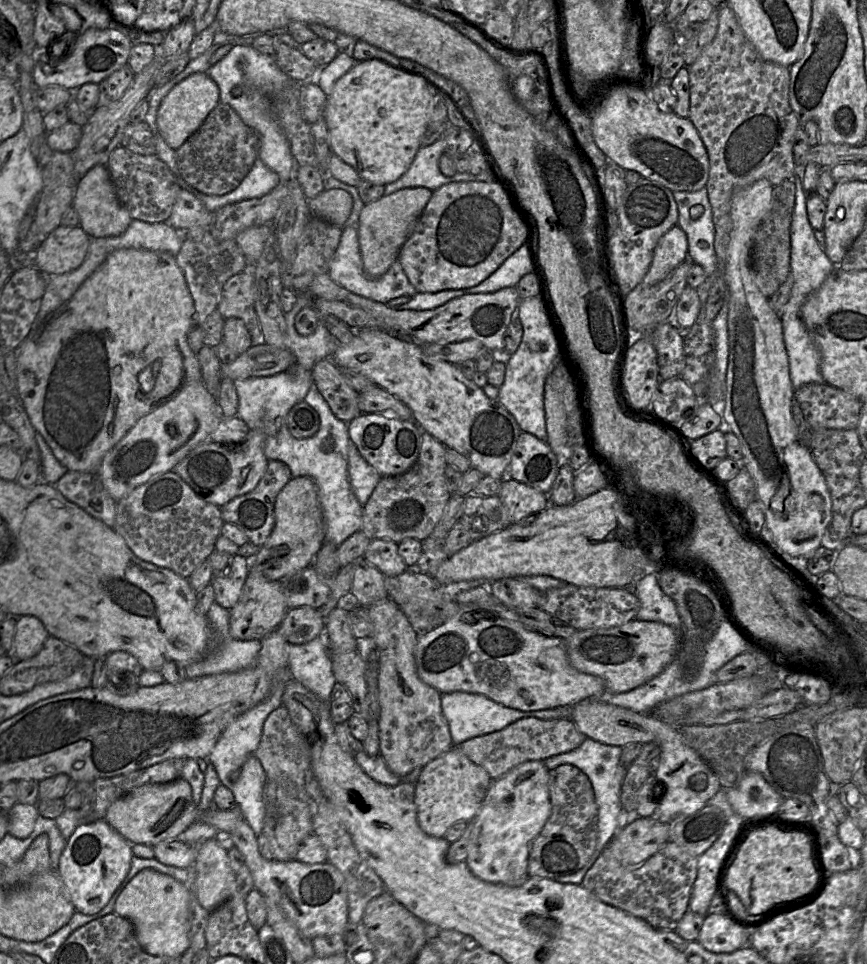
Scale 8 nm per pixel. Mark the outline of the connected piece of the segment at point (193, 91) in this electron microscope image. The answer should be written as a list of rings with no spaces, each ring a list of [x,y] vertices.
[[[194,73],[177,84],[163,99],[157,113],[157,126],[165,142],[177,150],[201,126],[219,103],[219,97],[219,88],[208,73]]]

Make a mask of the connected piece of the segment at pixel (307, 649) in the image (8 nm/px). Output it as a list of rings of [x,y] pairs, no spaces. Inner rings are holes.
[[[325,631],[305,644],[285,642],[285,652],[291,678],[329,703],[336,679],[332,671],[330,642]]]

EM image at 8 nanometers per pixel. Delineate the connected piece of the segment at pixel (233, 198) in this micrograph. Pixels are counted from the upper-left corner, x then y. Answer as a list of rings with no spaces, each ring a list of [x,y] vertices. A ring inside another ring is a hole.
[[[258,158],[237,188],[224,195],[206,194],[207,198],[202,199],[203,205],[209,212],[214,212],[227,204],[260,198],[280,183],[278,174]]]

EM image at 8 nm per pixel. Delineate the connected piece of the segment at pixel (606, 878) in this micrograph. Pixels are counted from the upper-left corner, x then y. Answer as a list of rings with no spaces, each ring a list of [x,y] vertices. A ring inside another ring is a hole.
[[[667,842],[640,866],[624,866],[610,850],[609,843],[581,885],[600,901],[640,918],[656,929],[674,931],[689,910],[697,866],[698,857],[673,842]]]

